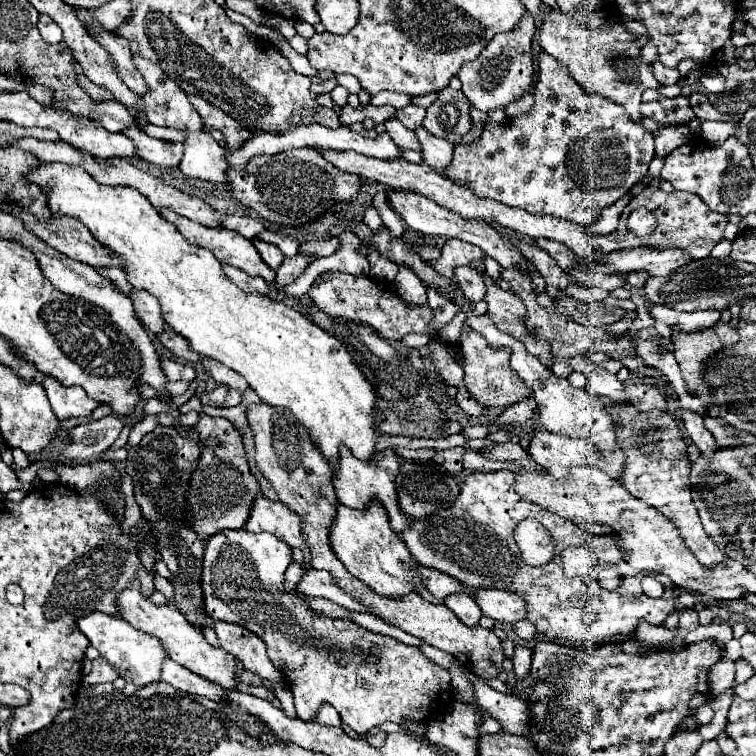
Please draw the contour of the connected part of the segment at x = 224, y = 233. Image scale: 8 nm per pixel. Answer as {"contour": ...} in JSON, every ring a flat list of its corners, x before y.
{"contour":[[162,210,162,216,168,216,168,220,170,220,172,224,176,224,178,232,180,232,186,240,190,240,190,244,196,244,196,246,202,246,202,248,212,250,222,264,236,266,236,268,248,272,250,276,262,276,262,278,274,288,276,270,266,268,266,264,262,264,262,258,258,256,254,244,252,244,250,240,246,240,244,236,240,236,240,234,236,234,236,232,230,232,230,230,224,230,224,228,208,228,208,226,202,226,202,224,198,224,198,222,186,220,184,216,178,216,178,214,172,212,172,210]]}

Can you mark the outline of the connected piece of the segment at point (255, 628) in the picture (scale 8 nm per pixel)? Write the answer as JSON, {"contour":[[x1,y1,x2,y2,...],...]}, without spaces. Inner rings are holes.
{"contour":[[248,530,220,532,205,541,202,594,206,616,238,624,266,642,268,658,288,680,300,720,312,720,322,704,332,704,344,724,360,734,366,734,384,722,402,724,404,718,430,722,432,714,442,712,444,716,450,710,454,700,450,692,450,672,446,668,428,660,414,646,370,632,348,618,330,618,314,612,306,600,300,598,296,588,286,590,284,586,284,574,292,562,290,548,274,534,250,534]]}

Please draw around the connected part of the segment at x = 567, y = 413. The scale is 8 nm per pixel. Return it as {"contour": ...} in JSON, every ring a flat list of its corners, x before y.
{"contour":[[468,316,466,320,476,332,482,332,482,336,486,336,486,340,490,342,490,346,496,346,496,348,510,348,512,356,510,356,510,366,512,370,534,390,534,400,538,402,540,406,540,412,538,412,538,418,540,418,540,424,546,428,546,430,552,430,552,432,562,432,566,436,572,436,572,438,584,438,590,442,590,446,600,452,600,458,602,460,594,460,592,464,598,466,598,468,604,468,604,472,614,478,614,480,620,480,622,478,622,472,624,472,624,464,626,464,626,456,624,454,616,454,620,450,620,446,616,444,616,428,614,428,614,422,610,418,610,414,604,410,604,402,598,398,598,396,592,396,590,392,586,390,578,390,578,388,572,388,568,380,562,380,562,378,556,378,552,376,552,372,540,362,536,360,534,356,530,356,524,348,522,342,518,342,516,338,500,332,498,328,494,328,494,322,488,318,488,316]]}

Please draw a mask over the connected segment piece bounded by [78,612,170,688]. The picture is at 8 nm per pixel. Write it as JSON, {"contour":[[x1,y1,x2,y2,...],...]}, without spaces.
{"contour":[[92,612,84,618,78,620,78,628,84,632,84,636,90,640,90,644,94,648,98,648,100,656,118,670,120,678,124,678,126,682,136,684,138,688,160,682,160,670,164,660,168,660,168,652,164,650,160,640,154,640,154,636,134,628,130,622,122,620,122,618,112,618,112,616,104,616,102,612]]}

